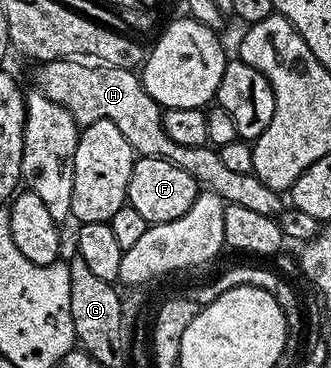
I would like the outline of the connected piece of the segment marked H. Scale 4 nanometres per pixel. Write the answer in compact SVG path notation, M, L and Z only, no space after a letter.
M48 60L36 68L39 68L35 72L38 91L43 92L45 98L65 106L65 110L73 114L76 124L86 126L98 120L112 120L117 130L125 134L136 154L161 158L165 162L173 162L173 166L181 166L181 170L189 170L196 182L204 189L215 192L227 204L246 206L256 214L273 217L278 217L283 211L284 197L265 186L265 182L261 182L254 172L237 174L228 170L214 147L194 148L173 142L163 129L164 109L156 100L149 98L142 79L132 69L96 66L83 60Z

